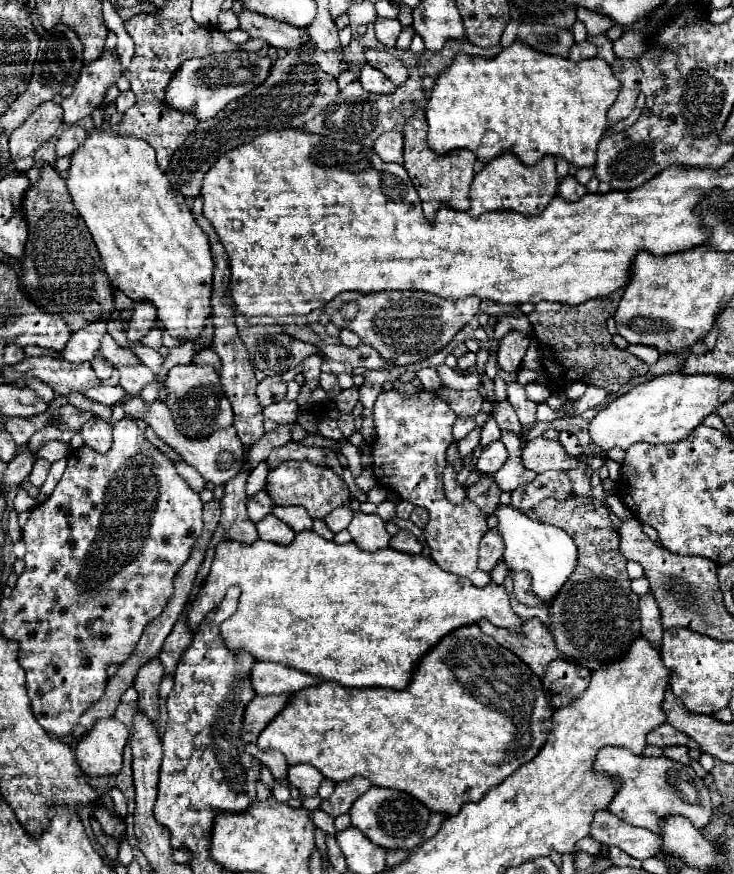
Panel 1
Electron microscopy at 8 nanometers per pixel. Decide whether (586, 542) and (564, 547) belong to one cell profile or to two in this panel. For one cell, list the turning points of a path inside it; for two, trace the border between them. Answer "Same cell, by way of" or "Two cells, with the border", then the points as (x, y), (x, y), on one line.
Two cells, with the border (539, 520), (541, 523), (561, 528), (577, 544), (578, 565), (575, 571), (573, 571), (572, 577), (563, 587)

